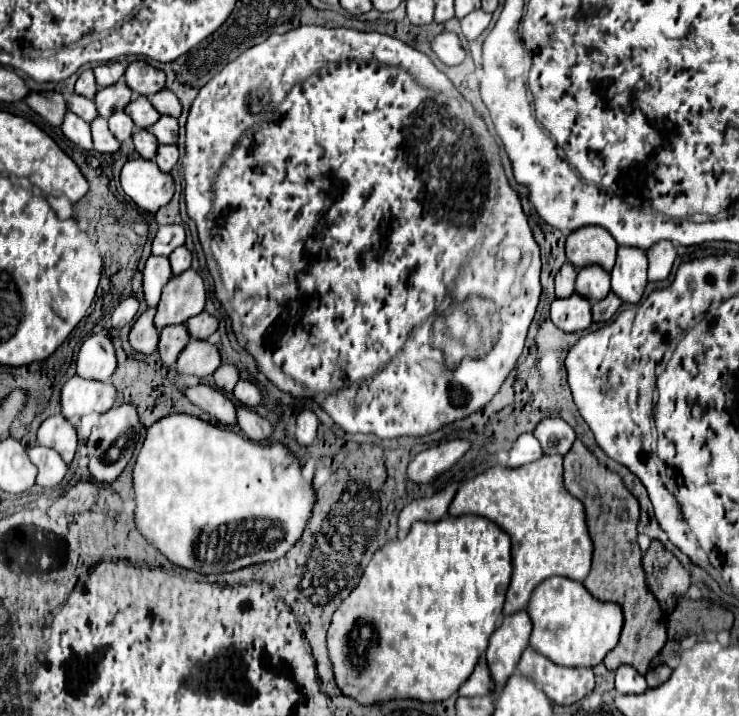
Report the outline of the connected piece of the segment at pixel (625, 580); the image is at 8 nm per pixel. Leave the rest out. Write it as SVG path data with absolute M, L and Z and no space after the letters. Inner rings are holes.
M577 439L569 453L563 457L565 465L565 487L571 495L583 501L587 513L587 527L593 539L593 567L583 585L591 591L593 597L601 601L613 601L623 607L625 625L621 639L615 649L607 653L603 663L607 669L615 671L619 665L633 665L641 675L647 673L651 659L661 651L667 641L667 617L661 611L655 595L647 587L647 577L643 569L643 555L637 545L637 523L639 523L639 503L625 489L621 477L611 473L601 465L591 451ZM581 483L593 483L595 493L583 489Z

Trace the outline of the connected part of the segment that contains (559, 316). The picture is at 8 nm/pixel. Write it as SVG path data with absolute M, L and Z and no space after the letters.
M579 293L565 299L555 299L551 303L551 321L567 333L583 331L591 325L591 303Z

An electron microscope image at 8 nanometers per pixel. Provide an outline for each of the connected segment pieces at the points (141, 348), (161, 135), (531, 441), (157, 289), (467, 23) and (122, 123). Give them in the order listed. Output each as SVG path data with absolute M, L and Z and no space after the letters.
M147 309L143 315L139 315L139 319L129 331L129 345L133 347L133 351L145 357L155 353L159 341L159 331L153 325L153 317L155 317L155 309Z
M163 115L157 123L153 123L153 125L149 127L149 131L157 137L159 143L177 143L179 125L177 125L177 119L175 119L175 117Z
M523 433L517 437L513 447L509 449L507 467L521 467L531 461L537 461L539 457L543 457L539 441L533 437L533 433Z
M149 257L143 269L143 293L149 307L159 303L165 283L171 279L171 265L167 257Z
M481 9L463 17L461 19L461 29L463 29L463 35L467 37L467 41L473 41L477 39L491 23L491 15L489 13L483 13Z
M117 111L109 117L109 131L113 133L117 141L127 141L131 139L131 133L135 131L135 123L123 111Z

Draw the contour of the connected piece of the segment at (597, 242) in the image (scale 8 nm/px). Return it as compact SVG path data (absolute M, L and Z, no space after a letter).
M581 227L567 237L565 243L567 259L577 269L587 265L601 265L605 271L611 271L615 263L617 243L601 227Z

